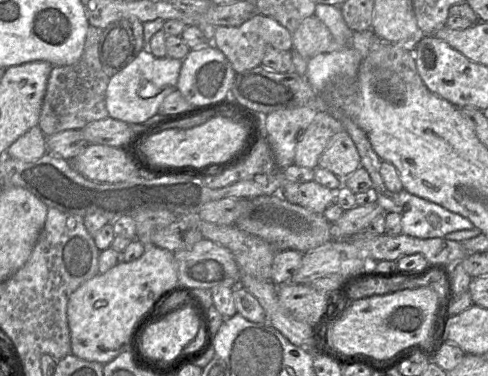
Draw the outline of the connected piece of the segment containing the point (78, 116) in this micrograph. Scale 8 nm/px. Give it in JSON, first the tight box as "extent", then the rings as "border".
{"extent":[37,25,110,136],"border":[[[89,25],[81,58],[72,65],[54,66],[51,70],[37,125],[45,136],[50,136],[65,130],[81,130],[87,124],[109,116],[105,96],[110,77],[103,71],[99,59],[99,41],[102,30]]]}

